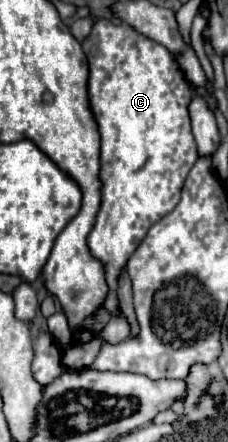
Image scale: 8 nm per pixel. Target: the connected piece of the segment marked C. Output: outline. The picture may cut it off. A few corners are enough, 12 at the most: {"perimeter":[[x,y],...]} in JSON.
{"perimeter":[[97,20],[81,46],[101,136],[87,236],[105,308],[199,158],[165,46]]}

